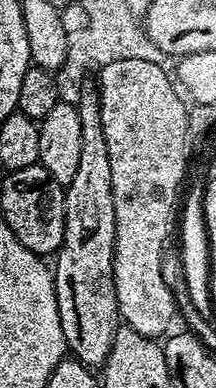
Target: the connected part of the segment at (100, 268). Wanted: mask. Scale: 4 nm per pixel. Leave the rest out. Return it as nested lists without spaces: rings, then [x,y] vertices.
[[[83,89],[77,103],[80,113],[80,161],[72,181],[65,184],[64,241],[52,259],[56,305],[60,309],[60,329],[64,329],[69,354],[85,367],[101,368],[112,349],[114,334],[120,326],[116,285],[114,284],[114,242],[116,241],[116,209],[112,197],[112,165],[108,161],[108,141],[104,141],[104,125],[100,117],[97,90]]]

